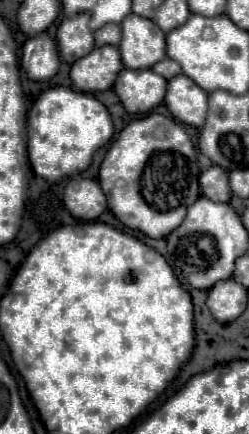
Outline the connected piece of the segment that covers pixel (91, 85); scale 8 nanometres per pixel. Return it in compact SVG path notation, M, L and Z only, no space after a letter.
M113 45L95 47L91 55L75 61L71 67L71 81L77 91L97 93L105 91L115 83L115 77L123 69L119 49Z

